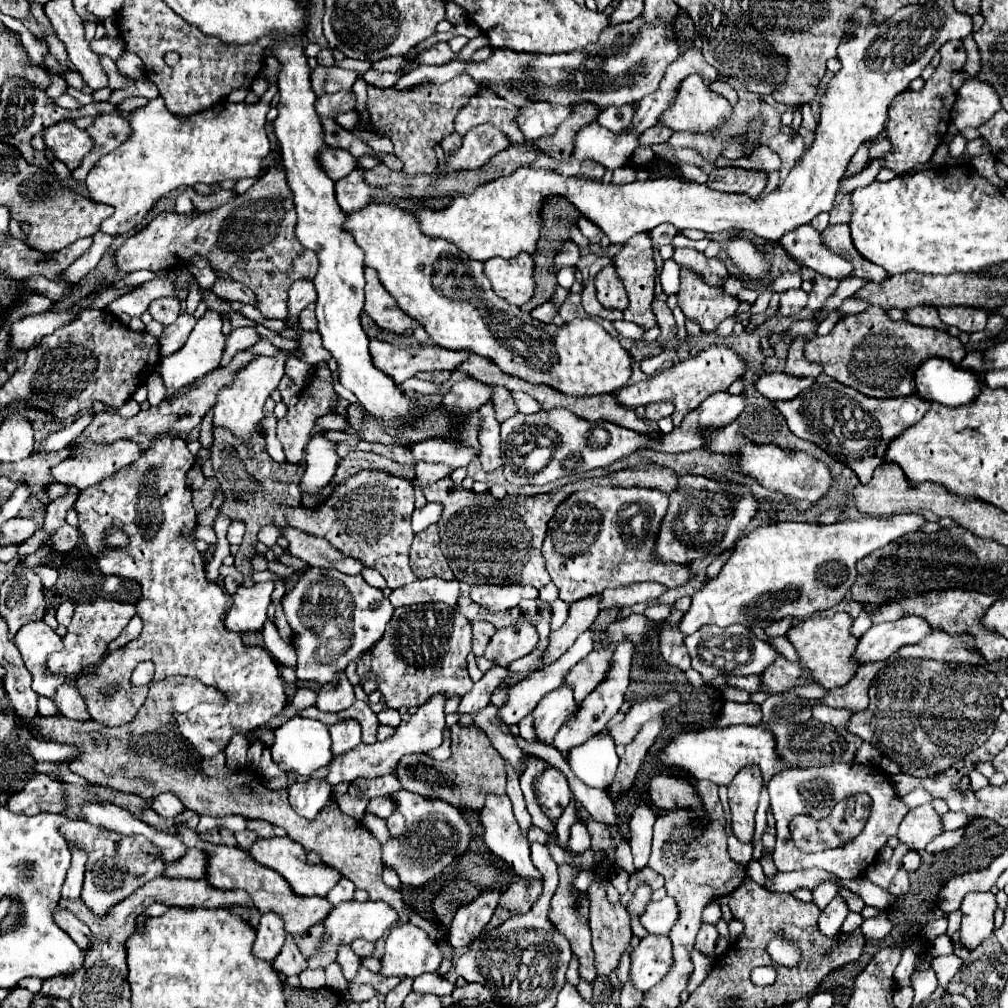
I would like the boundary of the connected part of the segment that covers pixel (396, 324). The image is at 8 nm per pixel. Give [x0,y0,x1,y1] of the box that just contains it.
[364,267,428,343]

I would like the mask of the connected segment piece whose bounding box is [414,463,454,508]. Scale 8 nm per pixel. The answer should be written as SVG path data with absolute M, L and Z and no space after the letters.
M418 463L416 465L416 486L415 491L415 508L422 508L427 501L423 495L423 489L426 485L438 481L438 479L446 479L450 477L454 469L450 469L444 463Z

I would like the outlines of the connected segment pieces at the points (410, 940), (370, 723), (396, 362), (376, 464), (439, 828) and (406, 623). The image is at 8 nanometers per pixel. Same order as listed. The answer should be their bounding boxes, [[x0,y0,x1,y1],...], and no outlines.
[[382,923,442,977],[300,701,380,743],[370,341,468,383],[332,451,414,485],[382,791,472,887],[356,603,474,707]]

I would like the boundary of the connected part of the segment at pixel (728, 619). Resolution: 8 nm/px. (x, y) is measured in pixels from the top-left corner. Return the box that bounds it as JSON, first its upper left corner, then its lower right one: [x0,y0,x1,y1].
[678,515,924,635]

